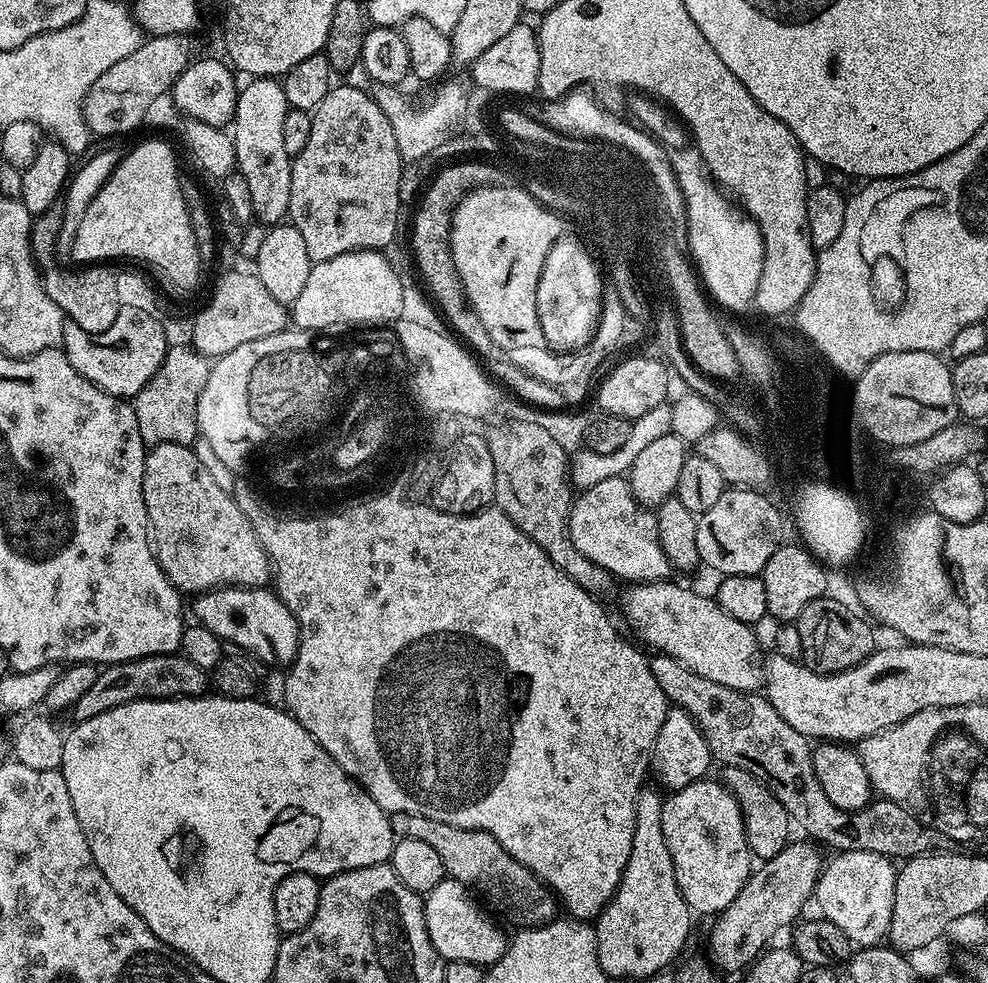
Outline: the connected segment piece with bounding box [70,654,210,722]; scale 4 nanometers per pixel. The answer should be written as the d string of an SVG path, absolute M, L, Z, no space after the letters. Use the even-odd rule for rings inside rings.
M151 656L121 664L109 664L100 668L98 678L78 702L70 709L73 721L89 720L98 714L106 714L114 706L122 706L135 700L170 700L174 696L202 696L209 691L210 676L185 656Z

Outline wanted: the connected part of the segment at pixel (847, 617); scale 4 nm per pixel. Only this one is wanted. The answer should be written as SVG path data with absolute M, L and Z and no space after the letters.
M828 599L812 600L794 621L798 638L802 638L803 663L813 672L825 674L853 668L878 647L876 636L872 633L873 625L859 611L851 612L842 601Z

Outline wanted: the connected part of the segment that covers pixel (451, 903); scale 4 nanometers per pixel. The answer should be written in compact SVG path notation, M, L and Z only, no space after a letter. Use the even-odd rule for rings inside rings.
M447 883L440 884L424 900L426 930L430 934L430 942L434 950L438 950L438 954L446 962L457 960L481 966L496 964L498 958L502 958L506 947L506 935L504 936L503 930L495 924L497 921L479 903L476 905L471 900L473 899L471 895L444 896L448 892L448 887Z

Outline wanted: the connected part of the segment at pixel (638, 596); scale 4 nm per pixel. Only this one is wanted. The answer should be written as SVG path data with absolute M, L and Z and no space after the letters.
M666 579L649 584L629 583L625 587L628 589L620 604L624 607L625 622L636 631L635 639L641 645L649 644L653 653L674 658L682 662L682 666L694 670L694 674L718 682L718 686L756 692L762 684L762 651L752 633L755 632L753 625L730 618L711 595L703 596L692 588L672 583L671 579Z

